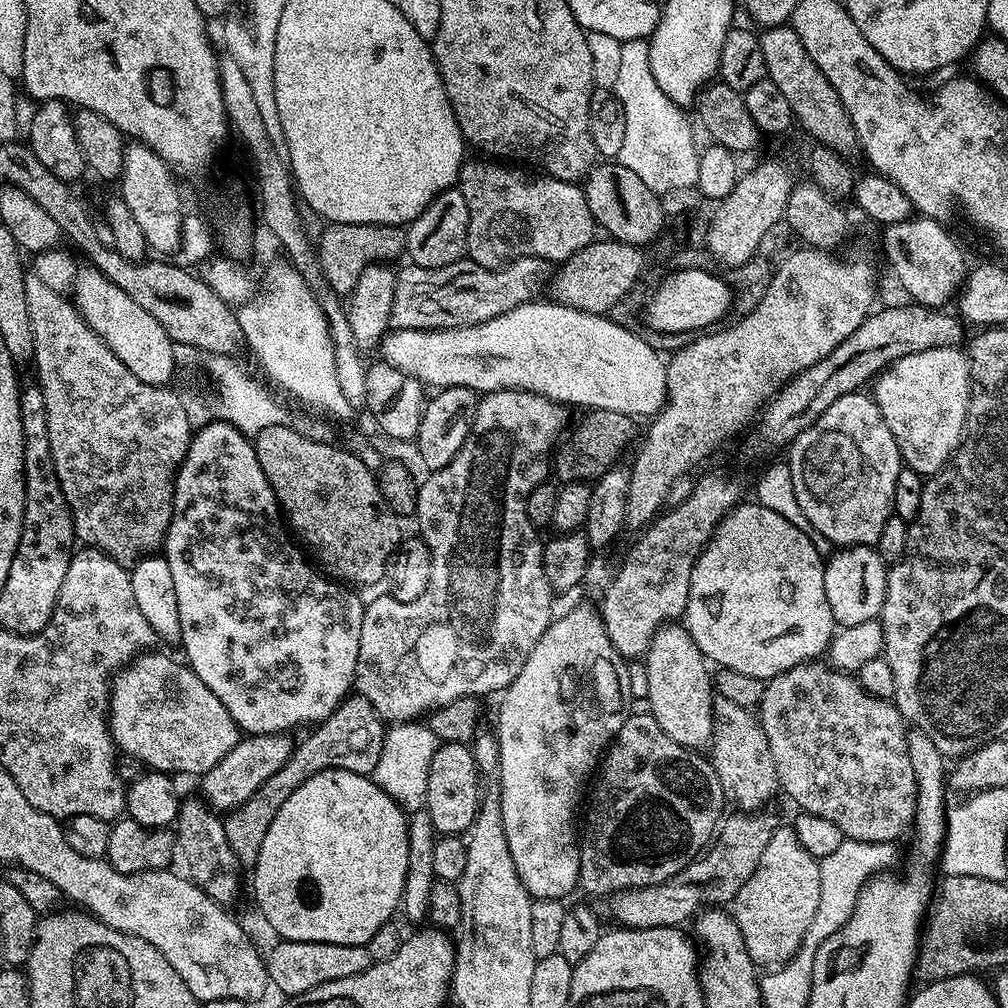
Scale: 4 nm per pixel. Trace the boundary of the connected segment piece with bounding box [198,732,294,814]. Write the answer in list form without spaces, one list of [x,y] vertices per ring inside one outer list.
[[[286,732],[261,736],[245,735],[234,746],[234,750],[230,750],[230,754],[222,758],[222,762],[218,762],[211,770],[199,777],[198,784],[201,792],[199,795],[204,803],[220,814],[227,814],[238,805],[244,804],[246,798],[250,798],[250,794],[254,794],[254,790],[258,790],[258,786],[262,786],[262,782],[270,778],[270,774],[282,770],[286,758],[290,758],[294,747],[292,738]]]

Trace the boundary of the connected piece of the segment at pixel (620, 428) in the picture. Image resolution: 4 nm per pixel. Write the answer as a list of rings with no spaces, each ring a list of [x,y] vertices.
[[[592,410],[584,416],[580,421],[575,424],[571,429],[570,435],[567,437],[568,445],[557,447],[554,452],[554,476],[557,481],[560,482],[595,482],[602,474],[606,474],[606,470],[613,467],[617,463],[616,460],[624,451],[628,448],[628,443],[632,439],[635,441],[636,436],[636,424],[637,421],[633,417],[626,414],[618,414],[617,412],[611,412],[610,410]]]

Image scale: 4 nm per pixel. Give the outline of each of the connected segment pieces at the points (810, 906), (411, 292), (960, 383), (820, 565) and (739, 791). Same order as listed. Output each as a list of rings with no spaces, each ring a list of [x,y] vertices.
[[[777,827],[770,842],[766,842],[766,850],[762,850],[762,858],[758,858],[754,874],[746,878],[746,886],[738,890],[730,908],[753,964],[782,965],[804,945],[806,930],[814,910],[818,910],[819,881],[820,862],[798,842],[795,827]]]
[[[520,256],[500,269],[478,266],[467,258],[434,268],[406,264],[395,273],[390,326],[394,330],[420,330],[480,325],[529,303],[542,284],[547,283],[551,272],[551,263],[536,256]]]
[[[963,347],[906,354],[875,377],[878,410],[898,442],[901,461],[918,475],[927,478],[942,470],[956,452],[964,437],[971,379],[968,353]]]
[[[741,502],[725,516],[696,559],[682,620],[705,660],[767,682],[794,666],[823,657],[838,625],[826,602],[825,557],[814,550],[803,528],[759,502],[751,503]]]
[[[718,695],[712,697],[710,759],[718,774],[718,782],[722,782],[725,801],[730,802],[733,809],[759,812],[768,806],[764,804],[771,802],[772,795],[777,795],[780,787],[778,770],[774,770],[770,742],[766,742],[759,719],[749,709]]]

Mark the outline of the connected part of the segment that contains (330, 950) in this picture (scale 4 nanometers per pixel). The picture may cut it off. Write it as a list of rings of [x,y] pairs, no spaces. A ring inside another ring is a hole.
[[[280,940],[266,952],[268,978],[273,989],[284,992],[285,997],[301,996],[314,986],[334,982],[338,978],[350,978],[350,974],[362,974],[374,961],[367,947],[362,944],[327,944],[326,942],[294,942]]]

